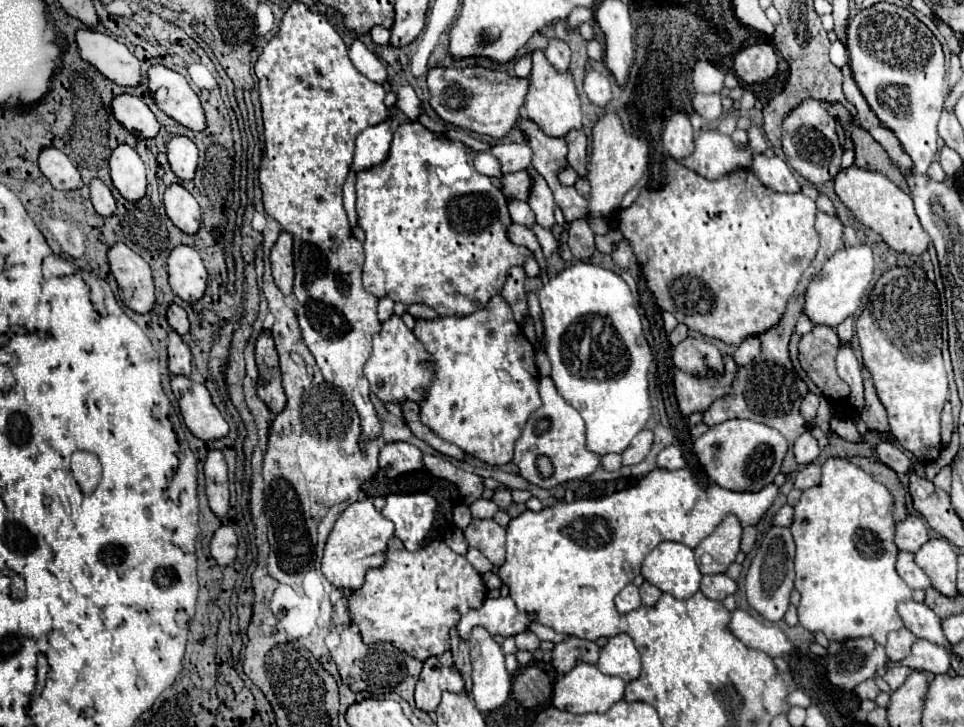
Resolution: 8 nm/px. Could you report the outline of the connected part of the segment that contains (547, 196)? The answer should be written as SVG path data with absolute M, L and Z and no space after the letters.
M532 171L532 175L536 175L536 187L532 187L532 195L528 199L528 205L536 213L538 225L550 231L554 227L554 209L556 209L554 195L552 195L548 183L544 183L542 175L538 175L536 171Z

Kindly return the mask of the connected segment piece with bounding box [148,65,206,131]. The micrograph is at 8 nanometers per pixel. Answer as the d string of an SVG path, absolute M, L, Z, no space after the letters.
M154 65L148 71L148 79L150 95L164 113L192 131L206 129L206 115L200 97L192 91L184 75L164 65Z

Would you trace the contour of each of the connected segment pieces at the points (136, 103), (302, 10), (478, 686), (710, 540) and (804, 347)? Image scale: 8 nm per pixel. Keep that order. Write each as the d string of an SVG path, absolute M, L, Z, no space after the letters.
M118 95L112 101L112 109L114 109L114 117L116 121L126 127L130 133L134 133L136 137L148 139L148 137L156 137L160 131L160 123L156 121L154 113L150 111L150 107L134 95Z
M304 3L290 5L278 33L268 41L254 69L260 79L258 85L266 135L266 151L260 165L260 187L264 193L266 213L294 237L294 295L300 305L296 309L296 315L302 331L302 341L314 355L324 379L340 387L346 393L348 401L354 403L362 429L358 445L364 451L366 443L380 437L382 433L382 423L374 411L368 381L362 373L364 363L372 351L372 337L380 331L380 321L376 315L378 297L366 293L362 287L364 249L362 243L352 235L342 205L342 185L344 175L348 175L348 167L352 165L354 141L360 131L372 123L382 123L388 117L388 109L384 105L386 91L382 85L370 81L352 65L348 47L330 19L320 13L312 13Z
M474 627L470 635L472 697L480 711L498 709L510 695L510 675L504 667L500 645L484 627Z
M728 515L712 535L708 535L696 549L696 563L702 573L726 573L740 551L742 527L734 515Z
M814 325L814 329L804 335L798 343L798 361L814 385L834 403L846 401L850 395L848 383L844 383L836 373L836 351L840 339L832 327Z

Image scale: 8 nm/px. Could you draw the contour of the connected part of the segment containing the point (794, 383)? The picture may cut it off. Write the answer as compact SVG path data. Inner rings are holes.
M806 281L796 289L796 293L792 295L792 299L788 301L786 313L780 319L780 323L760 335L760 339L762 339L762 357L758 357L748 367L740 367L738 377L736 377L736 381L732 385L732 391L724 399L714 401L712 407L708 407L708 411L704 413L704 423L708 427L714 427L718 423L724 423L724 421L728 421L732 417L752 419L752 421L766 423L770 427L776 427L788 439L788 447L790 447L788 453L786 453L786 457L784 457L784 463L782 463L782 471L784 473L796 471L798 463L794 459L792 445L808 429L808 423L804 421L804 417L798 411L800 401L808 393L808 387L794 373L792 363L790 363L790 357L788 357L788 341L790 341L790 335L794 333L796 319L800 317L800 313L804 309L804 293L806 293Z

